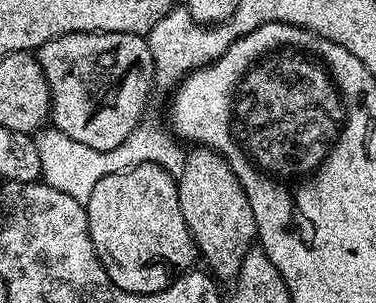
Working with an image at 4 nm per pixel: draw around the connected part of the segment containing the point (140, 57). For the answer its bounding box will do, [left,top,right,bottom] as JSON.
[36,32,154,150]

